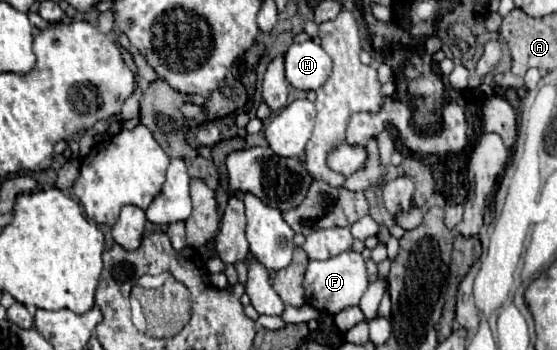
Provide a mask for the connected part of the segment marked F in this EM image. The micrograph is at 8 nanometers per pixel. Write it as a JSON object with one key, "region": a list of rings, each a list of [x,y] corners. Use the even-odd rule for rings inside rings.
{"region":[[[348,250],[330,260],[322,260],[322,262],[310,260],[306,268],[304,288],[306,288],[306,302],[314,306],[316,310],[328,310],[330,314],[336,314],[348,306],[354,306],[360,302],[362,294],[368,288],[368,274],[366,274],[364,258],[356,254],[354,250]]]}

